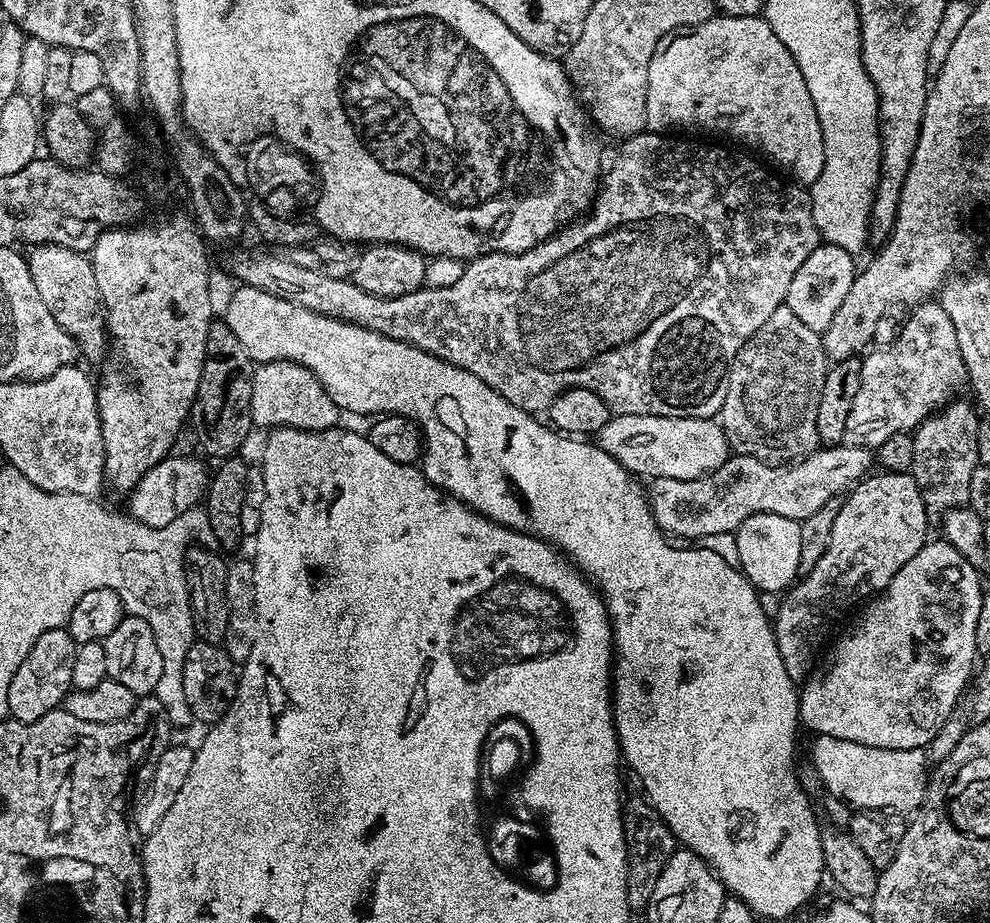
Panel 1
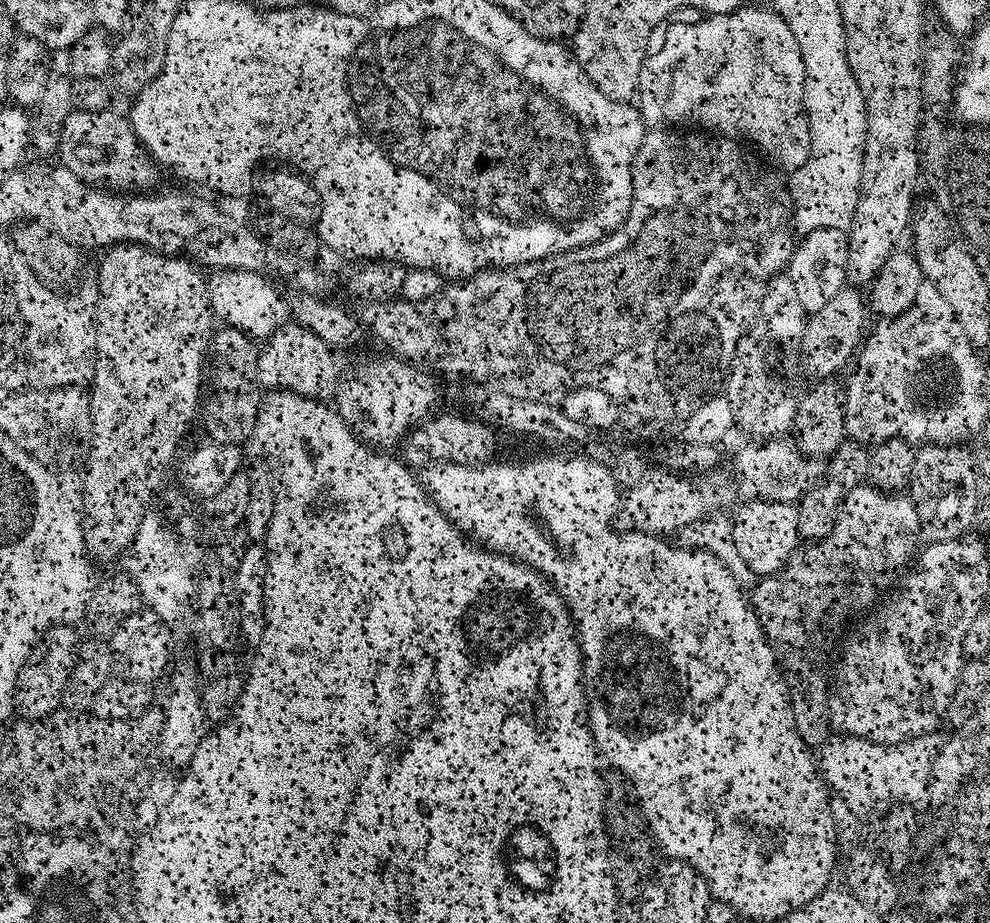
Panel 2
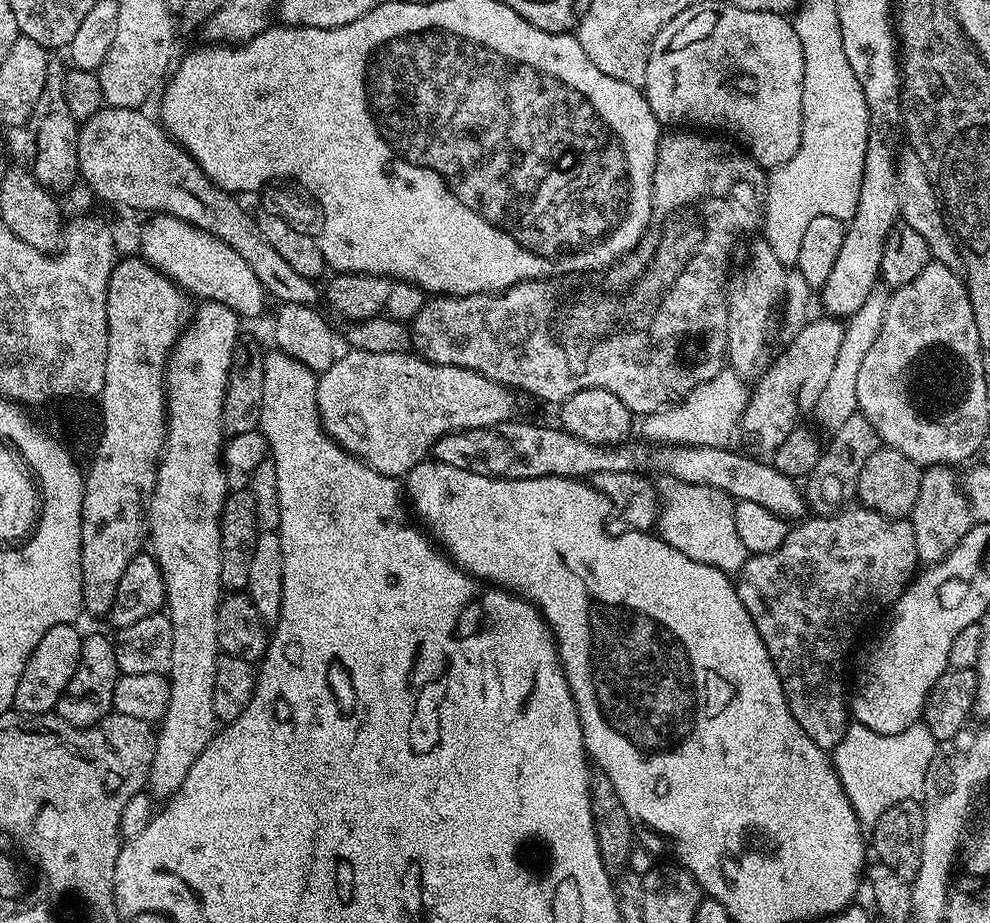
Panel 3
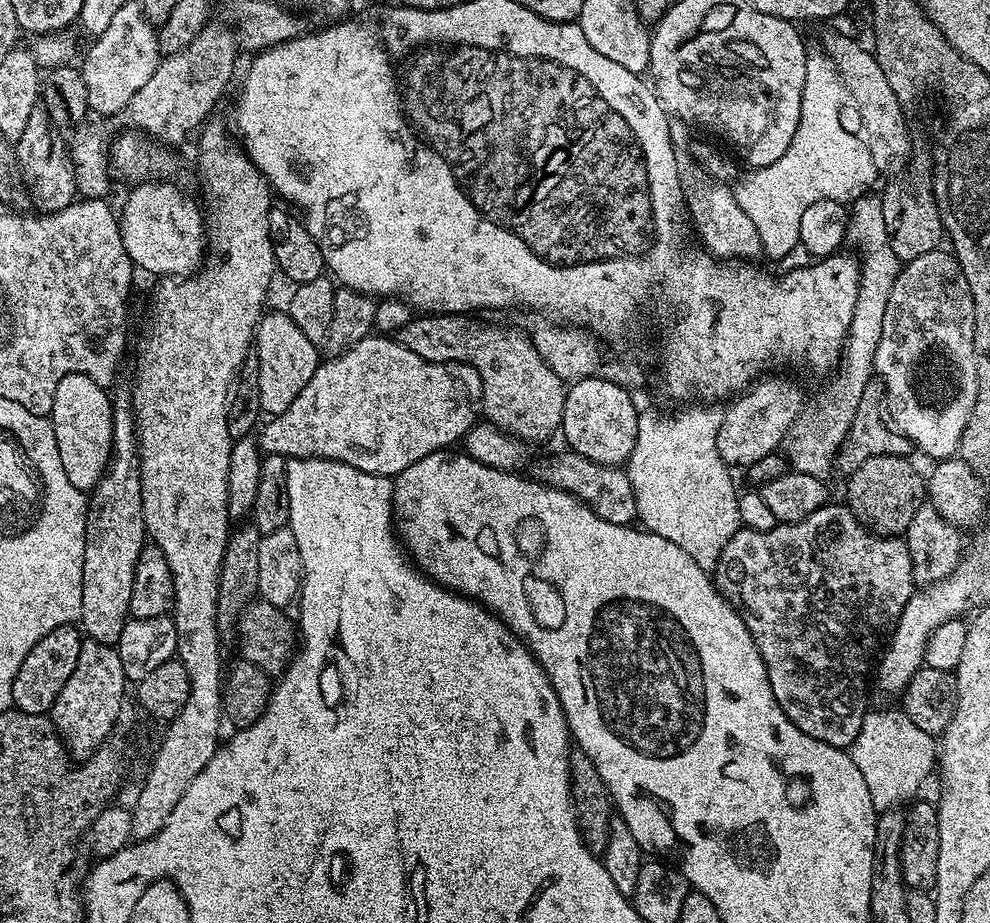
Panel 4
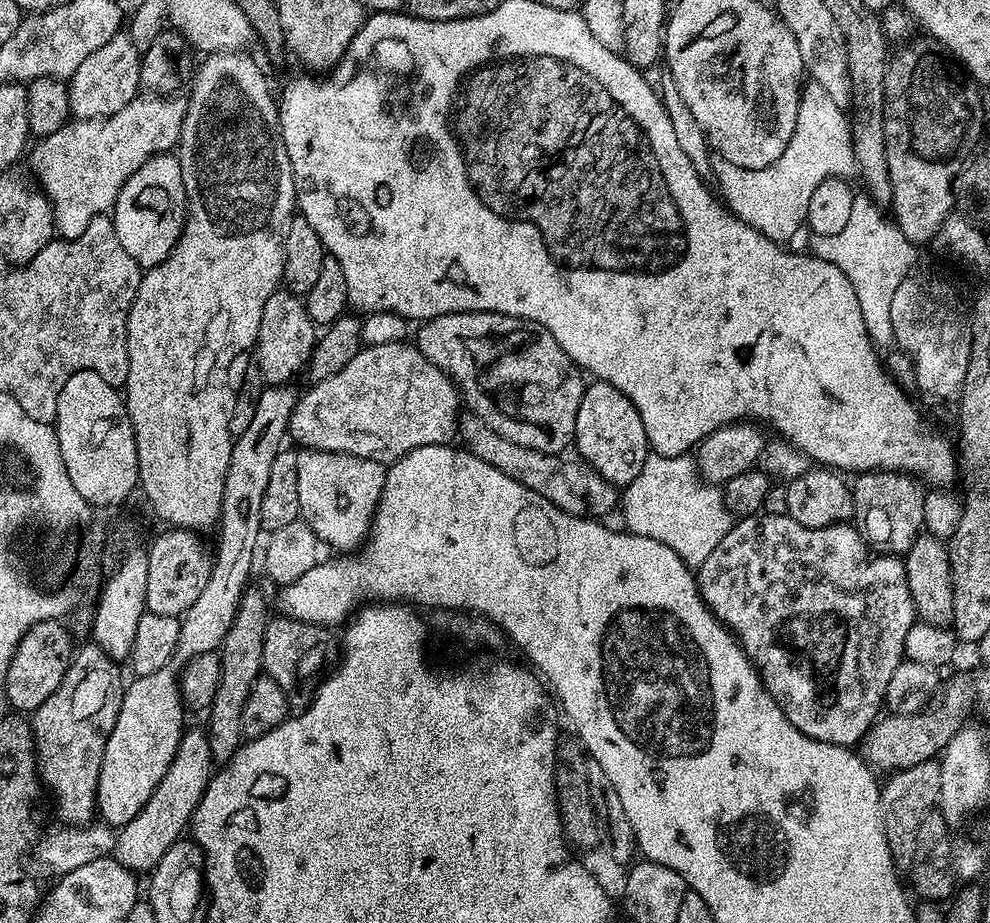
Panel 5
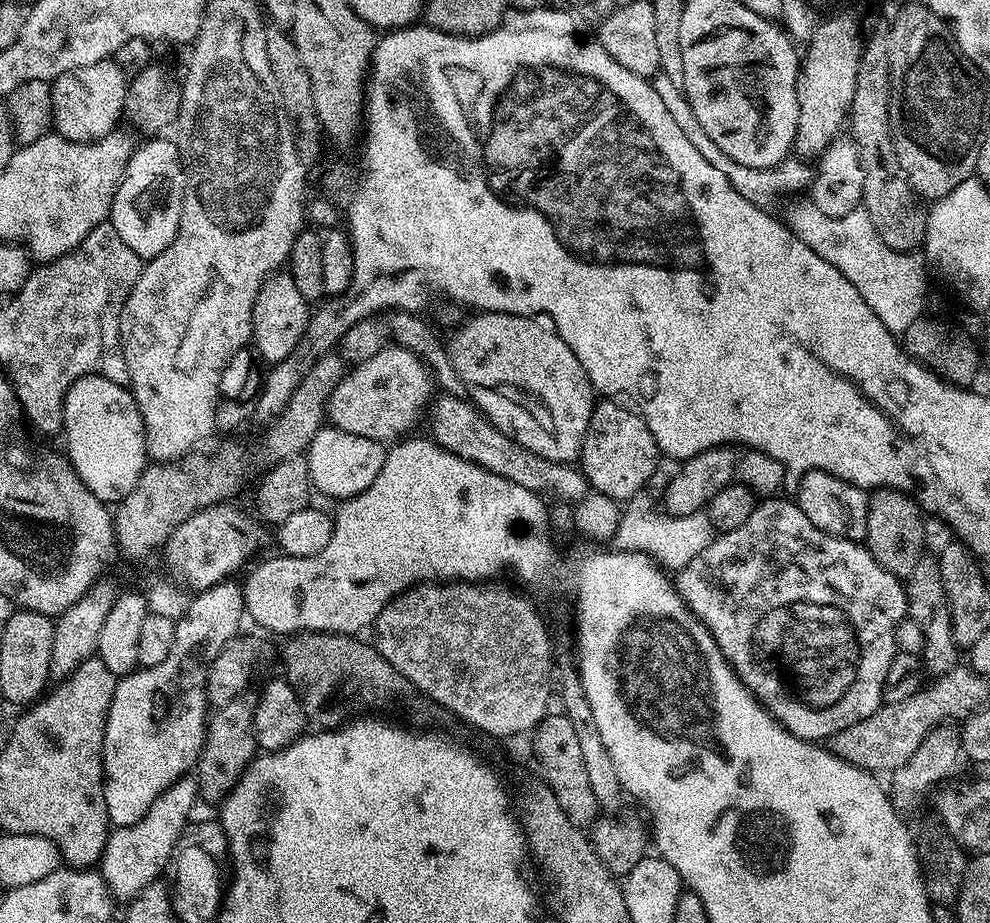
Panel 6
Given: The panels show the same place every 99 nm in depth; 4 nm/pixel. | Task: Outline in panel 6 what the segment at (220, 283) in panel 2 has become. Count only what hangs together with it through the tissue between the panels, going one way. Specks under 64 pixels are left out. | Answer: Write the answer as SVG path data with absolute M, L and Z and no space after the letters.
M145 139L144 145L133 151L112 203L110 222L118 230L118 238L144 262L162 254L174 242L182 214L184 167L180 164L180 149L175 139L164 139Z

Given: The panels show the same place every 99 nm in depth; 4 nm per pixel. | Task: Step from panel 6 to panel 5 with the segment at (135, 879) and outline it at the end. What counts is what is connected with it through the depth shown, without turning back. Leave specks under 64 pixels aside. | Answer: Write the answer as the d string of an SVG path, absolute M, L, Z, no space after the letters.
M185 731L174 754L174 762L170 762L170 770L162 774L162 782L158 782L154 794L150 794L150 802L146 802L146 806L142 806L142 810L138 810L138 814L134 814L134 818L116 832L114 859L134 873L151 873L158 866L162 854L181 839L179 836L183 832L185 835L192 823L192 811L208 789L208 781L213 775L214 761L207 731Z

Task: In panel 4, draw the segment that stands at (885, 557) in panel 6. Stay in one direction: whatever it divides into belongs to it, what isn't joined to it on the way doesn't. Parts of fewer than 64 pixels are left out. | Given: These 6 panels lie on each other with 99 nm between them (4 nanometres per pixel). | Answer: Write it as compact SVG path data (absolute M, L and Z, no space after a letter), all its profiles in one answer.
M899 453L871 456L846 478L846 506L879 535L903 535L908 530L911 519L927 499L927 485L923 473L920 474L903 456Z

